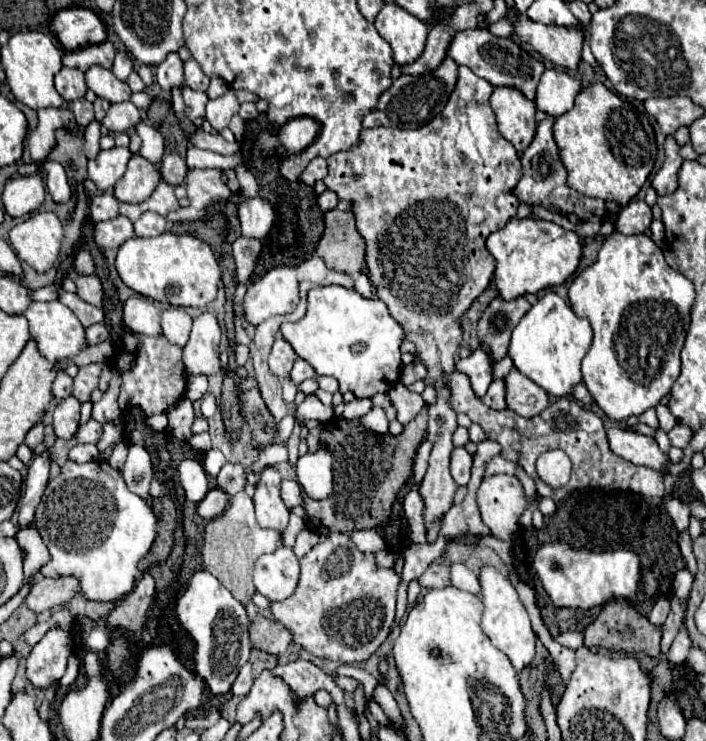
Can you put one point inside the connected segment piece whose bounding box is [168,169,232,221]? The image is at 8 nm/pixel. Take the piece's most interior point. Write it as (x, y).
(204, 187)

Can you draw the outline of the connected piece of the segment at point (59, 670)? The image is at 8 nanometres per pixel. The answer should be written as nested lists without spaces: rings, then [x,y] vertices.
[[[62,629],[48,631],[40,643],[34,645],[28,655],[26,675],[32,687],[48,689],[52,683],[60,681],[66,671],[68,657],[72,655],[72,637]]]

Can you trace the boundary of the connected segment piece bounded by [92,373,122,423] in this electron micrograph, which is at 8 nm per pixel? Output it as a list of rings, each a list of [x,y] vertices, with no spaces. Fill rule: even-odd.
[[[114,373],[110,389],[102,395],[98,403],[92,405],[92,419],[96,419],[98,423],[106,423],[106,421],[116,421],[122,415],[118,407],[118,391],[120,391],[120,373]]]

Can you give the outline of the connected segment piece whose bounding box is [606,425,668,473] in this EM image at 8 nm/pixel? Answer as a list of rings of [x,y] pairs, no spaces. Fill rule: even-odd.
[[[622,425],[610,427],[610,429],[606,429],[606,433],[608,433],[610,449],[616,455],[632,461],[634,465],[644,465],[644,467],[656,469],[660,473],[666,473],[668,455],[664,451],[660,451],[654,437],[640,435]]]

